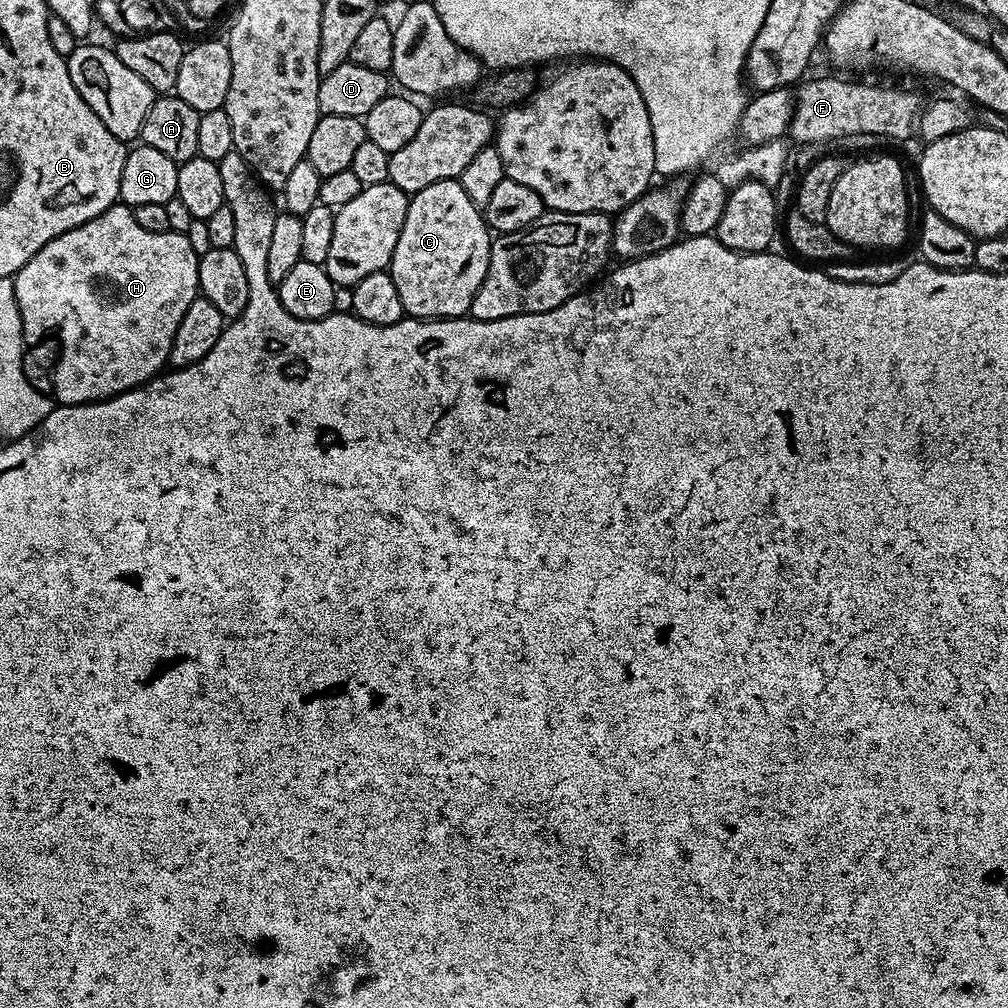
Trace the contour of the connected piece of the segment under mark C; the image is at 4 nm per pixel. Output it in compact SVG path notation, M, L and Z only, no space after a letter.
M459 179L434 182L426 186L426 190L411 193L406 222L402 222L402 234L398 234L398 246L394 246L390 265L394 286L398 286L405 313L418 320L463 317L471 309L474 294L478 294L486 278L493 239L481 209L476 208L470 198L466 198L466 190L462 190Z

